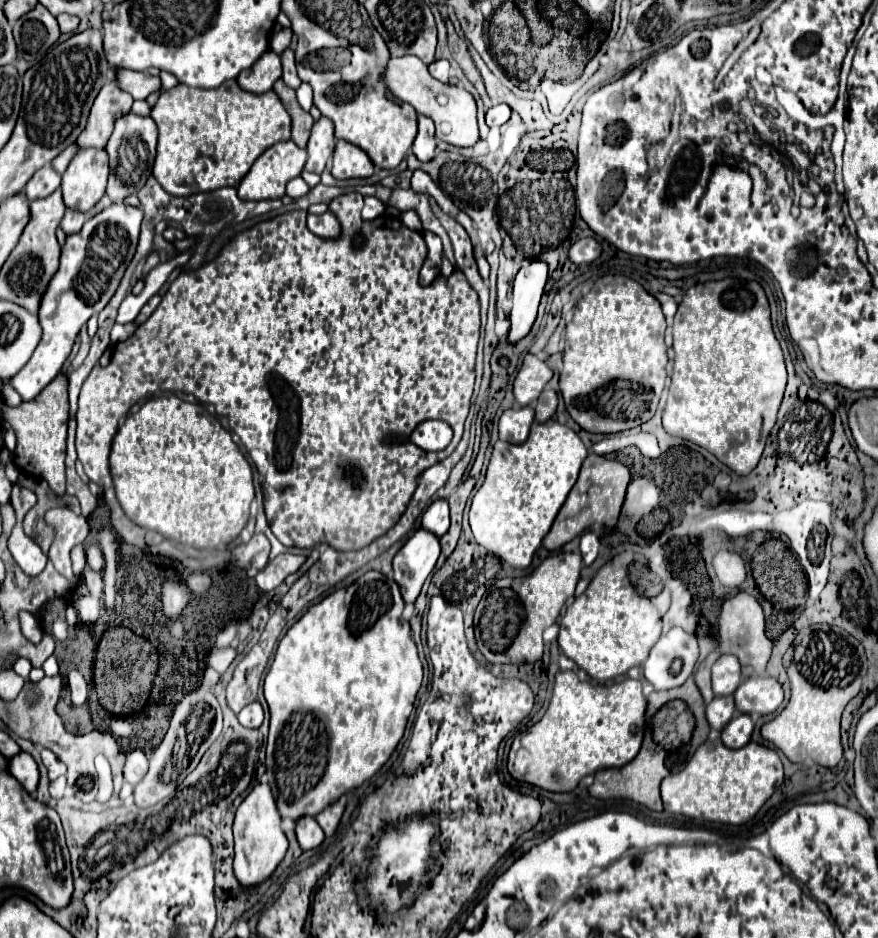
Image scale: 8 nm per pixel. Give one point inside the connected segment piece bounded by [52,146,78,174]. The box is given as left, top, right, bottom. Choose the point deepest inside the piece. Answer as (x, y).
(59, 163)

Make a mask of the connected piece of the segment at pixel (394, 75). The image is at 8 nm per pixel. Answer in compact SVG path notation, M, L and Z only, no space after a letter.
M402 56L402 58L390 58L386 64L384 74L380 80L386 84L386 88L402 102L416 108L416 112L426 114L436 124L436 138L444 140L452 146L474 146L480 140L478 132L478 118L476 118L476 100L474 96L452 84L444 84L428 74L428 66L418 60L418 56Z

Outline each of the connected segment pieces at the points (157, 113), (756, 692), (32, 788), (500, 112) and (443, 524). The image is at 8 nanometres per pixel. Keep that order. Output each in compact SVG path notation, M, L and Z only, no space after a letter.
M236 80L212 90L178 84L164 92L152 108L158 126L158 156L154 178L174 196L238 186L254 160L272 144L290 140L290 116L274 90L250 94Z
M752 676L734 692L736 710L742 714L772 714L782 704L782 686L772 676Z
M20 752L20 756L14 756L10 760L10 774L24 786L24 790L28 794L36 794L38 782L40 782L40 772L38 772L38 764L34 762L34 758L30 754Z
M498 104L498 106L492 106L488 112L486 112L486 124L492 128L492 126L502 126L510 120L510 106L508 104Z
M436 500L430 504L430 508L422 516L422 528L432 532L434 536L442 538L448 532L450 518L448 518L448 502L446 500Z

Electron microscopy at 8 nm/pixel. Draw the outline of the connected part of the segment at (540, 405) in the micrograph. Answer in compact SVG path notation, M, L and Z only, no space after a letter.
M546 388L546 392L542 392L542 396L536 402L536 422L550 420L556 412L556 404L558 404L556 392L552 388Z

